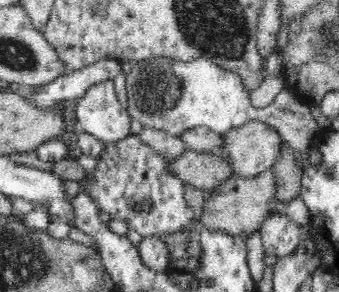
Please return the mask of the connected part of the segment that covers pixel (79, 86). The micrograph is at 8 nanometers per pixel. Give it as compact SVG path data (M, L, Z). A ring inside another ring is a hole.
M116 58L99 59L82 69L69 71L44 87L34 88L27 97L32 104L44 108L69 99L78 100L90 87L113 80L124 69L127 69L125 64Z

